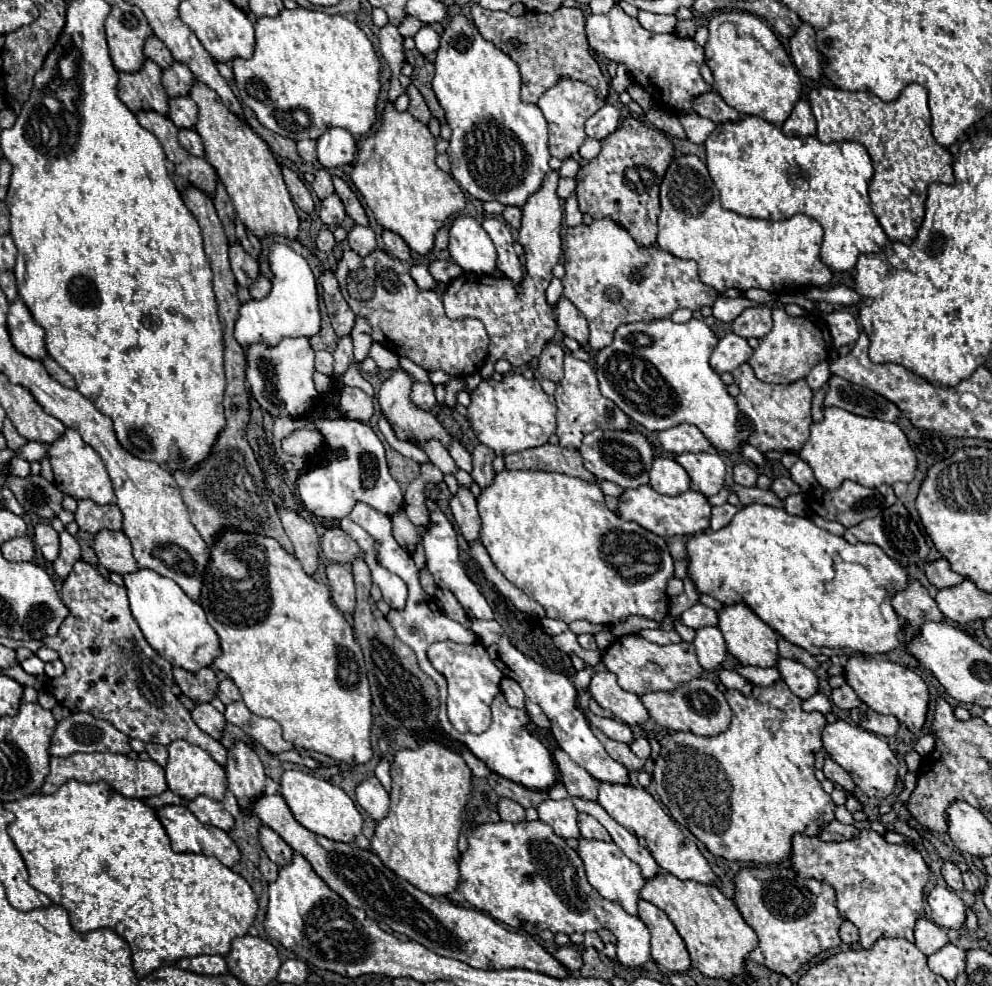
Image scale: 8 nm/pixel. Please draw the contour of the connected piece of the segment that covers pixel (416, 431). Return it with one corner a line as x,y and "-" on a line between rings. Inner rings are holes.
399,369
395,371
379,389
379,407
383,411
383,415
387,417
391,429
395,431
397,439
401,441
417,441
417,443
425,443
429,439
437,439
443,443
443,447
449,449
451,445
451,435
441,427
441,423
429,413
429,411
423,411
423,409
415,409
415,405
411,405
411,399
409,399
409,393
411,393
411,385
413,385
413,377

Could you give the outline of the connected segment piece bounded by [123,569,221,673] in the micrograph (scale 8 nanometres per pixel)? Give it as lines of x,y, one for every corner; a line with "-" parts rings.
139,569
135,573
129,573
123,577
123,581
131,601
133,617
141,633
145,635
147,643
173,667
195,673
203,667
209,667
215,657
221,655
219,637
215,629
207,623
203,607
191,601
175,581
161,577
151,569

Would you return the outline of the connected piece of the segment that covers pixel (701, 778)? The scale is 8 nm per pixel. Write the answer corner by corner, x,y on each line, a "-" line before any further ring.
783,681
771,687
753,687
751,697
727,691
727,703
733,711
731,725
717,737
697,737
693,733
671,733
663,737
661,755
655,761
655,791
671,817
687,827
713,855
727,861
781,863
791,855
791,837
795,833
815,837
825,823
835,819
835,803
815,779
813,757
823,747
821,731
827,725
823,713
805,713
801,699
795,697

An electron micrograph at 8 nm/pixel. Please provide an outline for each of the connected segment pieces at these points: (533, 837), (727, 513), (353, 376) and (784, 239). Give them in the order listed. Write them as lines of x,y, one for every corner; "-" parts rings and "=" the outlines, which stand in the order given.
523,821
523,823
487,823
479,825
469,835
469,849
461,853
459,859
459,891
463,897
471,903
471,907
491,915
493,919
519,929
527,931
533,937
541,931
549,929
553,933
587,933
587,931
599,931
599,927
605,927
613,931
617,937
617,949
619,949
619,963
627,967
641,967
649,961
649,931
647,925
639,917
631,917
619,903
603,899
587,881
583,861
573,851
565,839
557,837
553,829
543,821
=
725,503
721,507
713,507
713,515
711,515
711,525
709,529
711,531
717,531
721,529
723,525
727,525
731,521
731,517
739,511
739,507
733,507
731,503
=
353,363
353,365
347,369
347,373
349,373
349,375
345,375
345,377
343,377
343,383
345,383
345,385
359,387
359,389
363,389
367,395
371,395
371,397
373,397
373,387
371,387
365,379
361,379
361,373
357,371
357,363
=
677,155
671,159
665,177
661,181
661,215
659,215
659,233
657,247
673,253
681,259
693,259
699,265
699,279
705,285
711,285
719,293
727,289
747,291
751,287
765,289
773,295
795,293
805,287
821,287
831,281
831,269
821,263
819,249
823,241
821,225
807,215
793,215
783,221
765,221
755,217
743,217
733,211
727,211
719,205
719,191
709,177
705,163
697,155

